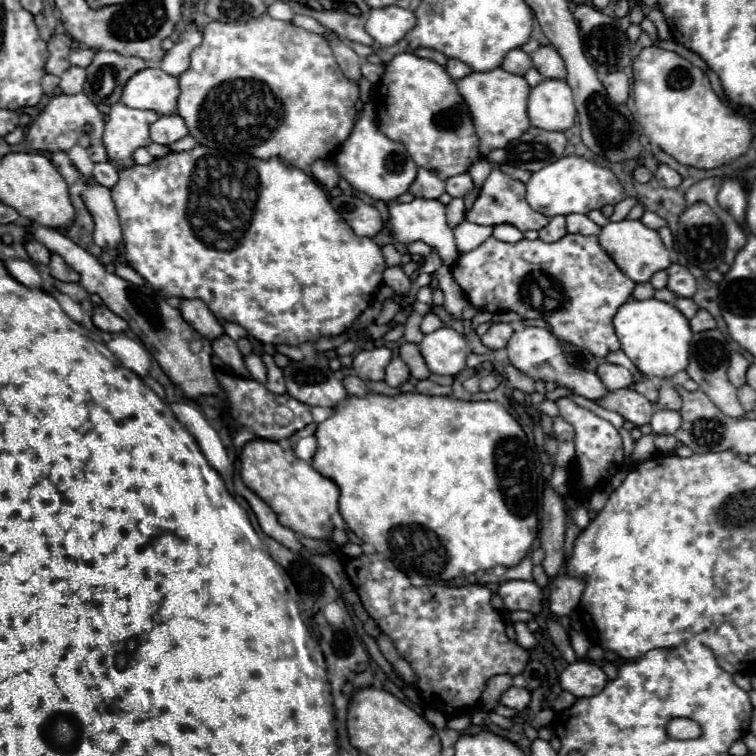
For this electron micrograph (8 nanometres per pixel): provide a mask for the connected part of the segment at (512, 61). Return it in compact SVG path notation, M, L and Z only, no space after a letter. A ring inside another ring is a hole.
M513 49L513 51L509 51L509 53L505 55L501 67L503 67L505 71L509 71L509 73L525 75L525 71L533 67L533 63L531 63L531 57L529 57L523 49Z

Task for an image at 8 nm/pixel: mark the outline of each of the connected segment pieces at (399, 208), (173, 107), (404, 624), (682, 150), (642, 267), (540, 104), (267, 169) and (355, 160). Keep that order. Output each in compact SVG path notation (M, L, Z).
M413 199L411 203L389 203L389 213L391 213L391 233L399 243L413 243L413 241L423 241L429 247L435 247L443 259L445 265L453 265L459 257L457 247L455 247L455 237L453 229L447 225L445 219L445 205L439 203L437 199L425 201L425 199Z
M147 67L127 81L121 101L133 109L153 109L159 115L171 115L177 111L177 97L177 77L163 73L159 67Z
M369 553L347 557L347 575L357 589L367 613L389 635L399 655L409 661L419 677L419 691L449 699L451 709L471 709L477 705L489 677L507 673L519 675L531 651L505 635L505 623L491 605L491 589L485 585L413 587L399 569L389 569Z
M657 45L645 47L633 61L633 101L649 143L683 165L697 169L727 165L745 155L753 141L749 119L731 111L715 95L707 75L681 55Z
M623 219L619 223L609 221L601 233L597 235L599 245L611 255L611 259L617 263L617 267L635 283L643 283L649 281L653 273L667 269L671 265L671 257L669 257L669 249L663 245L659 233L655 229L645 227L639 219Z
M545 79L529 95L531 125L545 131L567 131L575 123L571 87L561 79Z
M197 145L191 151L167 153L165 157L155 159L149 165L135 165L131 169L121 169L119 181L111 189L111 197L113 197L113 203L119 213L127 261L147 281L147 285L151 289L159 291L159 295L163 295L163 297L167 297L167 295L179 297L179 299L197 297L207 303L207 307L211 309L211 313L219 321L239 323L243 329L247 329L261 343L303 345L303 343L315 341L319 337L341 335L369 307L377 289L383 283L383 271L385 271L387 263L381 253L381 247L371 237L357 237L351 231L351 227L345 223L345 219L331 207L325 189L313 177L309 177L305 171L285 165L279 157L257 159L257 157L249 157L249 155L239 155L239 157L227 159L217 149Z
M365 103L361 117L357 119L351 135L343 141L339 153L335 155L339 175L357 191L367 193L373 199L381 201L393 201L399 195L403 195L409 185L413 183L417 175L417 165L413 163L411 155L407 155L407 149L385 137L379 129L375 129L375 107L373 103Z

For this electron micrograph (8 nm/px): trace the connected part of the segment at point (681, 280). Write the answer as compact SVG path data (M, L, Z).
M671 265L667 269L667 273L669 273L667 287L677 297L693 297L695 289L697 289L697 283L695 283L695 277L689 273L687 267L683 267L683 265Z

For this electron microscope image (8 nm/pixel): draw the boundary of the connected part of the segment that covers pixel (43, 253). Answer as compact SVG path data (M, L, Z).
M27 241L25 249L27 249L27 255L29 255L35 263L39 263L39 265L47 265L47 263L49 263L51 253L47 251L47 247L43 247L43 243L39 243L39 241Z

